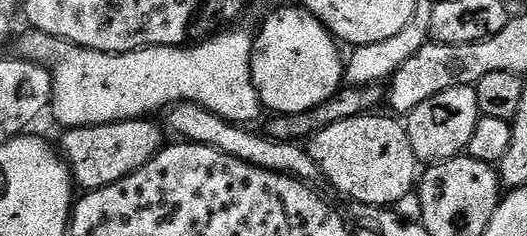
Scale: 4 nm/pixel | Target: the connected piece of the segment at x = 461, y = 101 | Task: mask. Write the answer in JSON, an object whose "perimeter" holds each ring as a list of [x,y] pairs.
{"perimeter":[[[475,87],[446,89],[446,93],[438,93],[438,97],[422,101],[422,105],[418,105],[418,109],[406,117],[410,145],[417,160],[421,164],[431,165],[465,154],[470,145],[470,137],[474,137],[474,129],[478,129],[481,118]]]}

